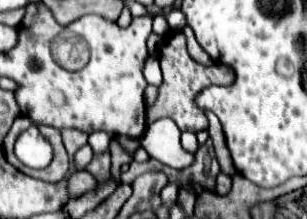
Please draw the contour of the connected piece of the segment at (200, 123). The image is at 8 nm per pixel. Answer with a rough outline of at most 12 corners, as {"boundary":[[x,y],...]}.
{"boundary":[[183,35],[159,51],[163,83],[147,123],[169,117],[181,131],[207,129],[195,93],[231,85],[227,65],[191,61]]}

